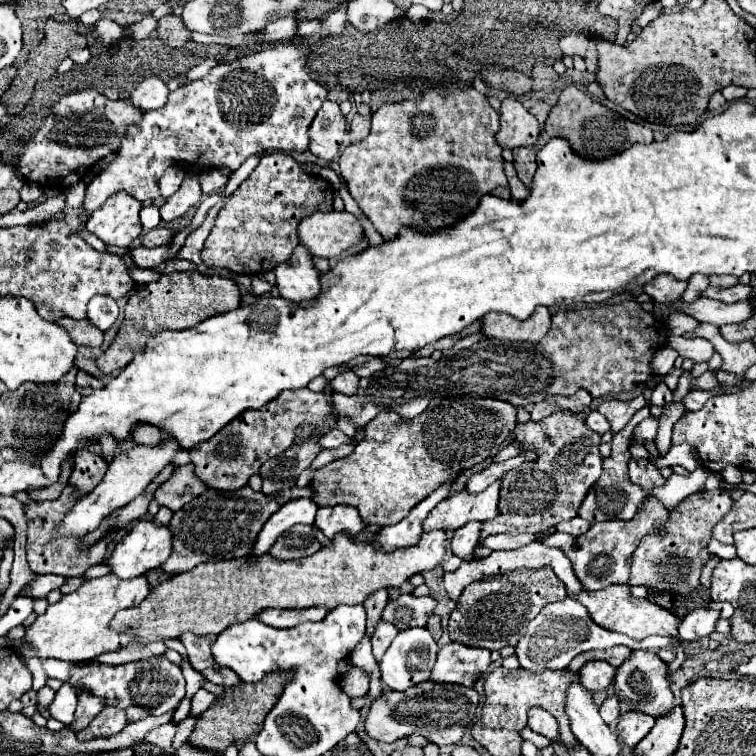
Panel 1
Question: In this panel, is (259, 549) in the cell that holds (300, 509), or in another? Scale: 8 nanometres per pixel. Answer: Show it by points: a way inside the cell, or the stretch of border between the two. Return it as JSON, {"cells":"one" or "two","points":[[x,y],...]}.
{"cells":"one","points":[[277,529]]}

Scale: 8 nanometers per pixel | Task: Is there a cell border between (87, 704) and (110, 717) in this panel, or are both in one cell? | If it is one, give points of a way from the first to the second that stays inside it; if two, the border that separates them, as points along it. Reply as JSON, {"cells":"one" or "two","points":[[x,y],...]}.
{"cells":"two","points":[[75,732],[88,728],[89,724],[92,722],[92,719],[95,719],[96,715],[99,715],[103,711],[103,708],[105,707]]}

